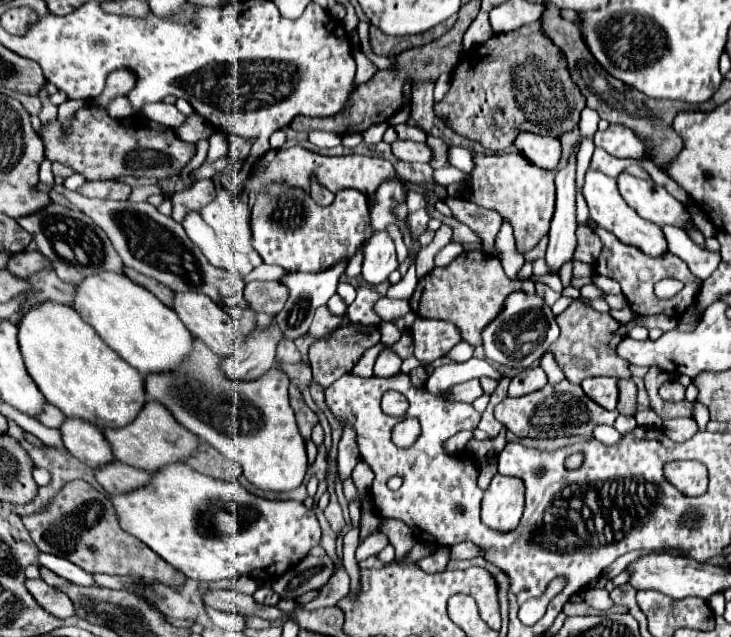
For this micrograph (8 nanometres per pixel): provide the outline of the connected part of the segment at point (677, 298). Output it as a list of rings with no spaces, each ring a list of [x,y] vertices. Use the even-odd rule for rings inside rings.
[[[589,222],[589,226],[599,234],[599,238],[603,240],[603,252],[597,260],[597,268],[599,268],[599,274],[601,276],[609,276],[609,278],[615,278],[619,284],[621,284],[621,290],[631,306],[631,310],[635,314],[665,314],[669,318],[679,318],[687,312],[687,308],[691,304],[695,304],[695,298],[701,290],[701,280],[697,276],[691,276],[691,270],[687,268],[685,262],[681,262],[681,258],[673,256],[673,254],[667,254],[667,256],[661,256],[661,258],[651,258],[643,252],[639,252],[637,248],[633,246],[627,246],[623,242],[619,242],[611,232],[599,228],[597,224]],[[661,278],[677,278],[681,280],[685,286],[679,294],[675,294],[673,298],[669,300],[659,300],[655,294],[653,294],[653,284],[659,282]]]

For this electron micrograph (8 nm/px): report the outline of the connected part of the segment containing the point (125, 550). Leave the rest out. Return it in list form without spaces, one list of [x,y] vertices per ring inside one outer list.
[[[85,480],[67,482],[43,512],[27,516],[23,518],[23,522],[41,552],[55,554],[69,562],[75,562],[87,572],[131,574],[145,580],[163,582],[175,590],[179,590],[185,584],[183,572],[171,568],[171,564],[167,564],[161,556],[151,552],[147,544],[135,540],[135,536],[131,536],[129,532],[123,532],[115,516],[111,498],[103,492],[97,492]]]

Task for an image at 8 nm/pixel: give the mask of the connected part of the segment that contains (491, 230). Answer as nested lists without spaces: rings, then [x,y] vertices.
[[[447,198],[445,202],[451,208],[453,218],[457,222],[463,222],[469,228],[473,228],[479,234],[479,238],[483,240],[485,252],[489,252],[489,248],[493,248],[491,244],[495,240],[495,234],[501,226],[501,214],[497,210],[489,210],[489,208],[477,206],[475,202],[461,200],[461,198]]]

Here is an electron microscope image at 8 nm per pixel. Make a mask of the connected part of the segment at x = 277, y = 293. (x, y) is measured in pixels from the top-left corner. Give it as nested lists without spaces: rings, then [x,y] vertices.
[[[249,282],[245,286],[245,300],[249,302],[251,310],[277,314],[289,296],[289,288],[279,282]]]

